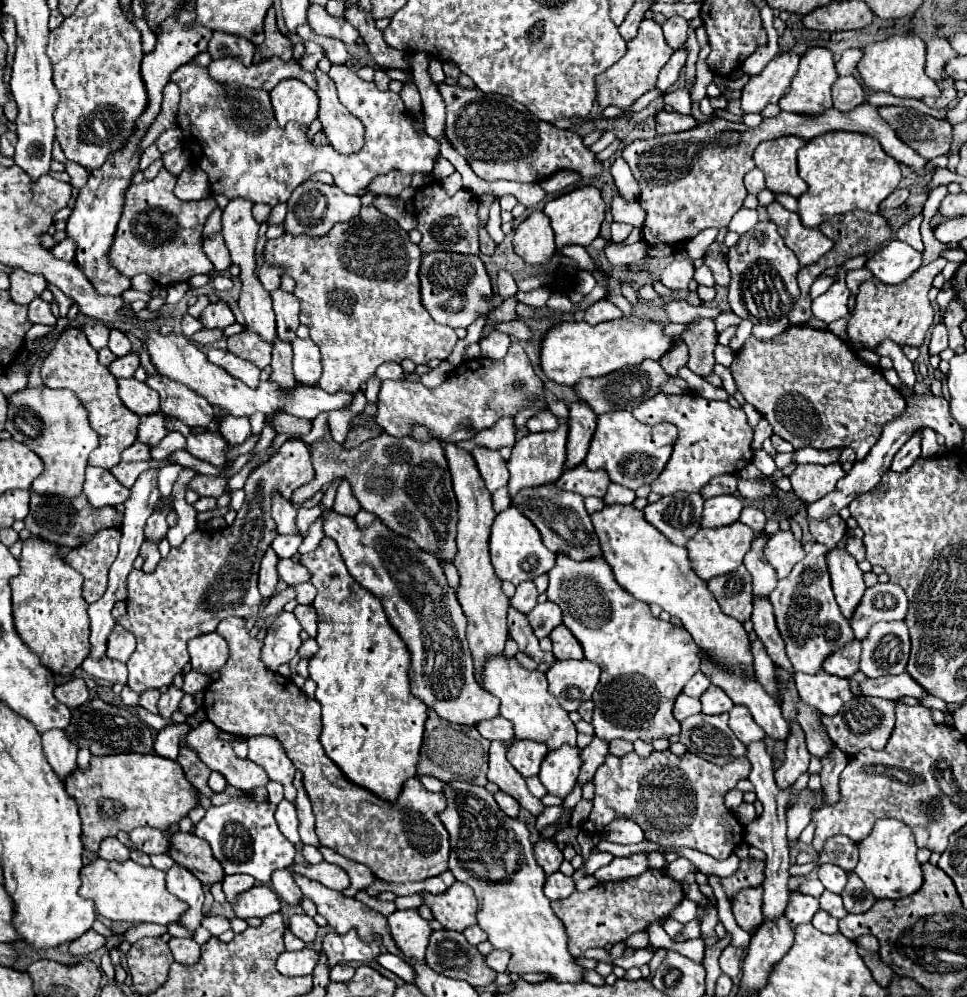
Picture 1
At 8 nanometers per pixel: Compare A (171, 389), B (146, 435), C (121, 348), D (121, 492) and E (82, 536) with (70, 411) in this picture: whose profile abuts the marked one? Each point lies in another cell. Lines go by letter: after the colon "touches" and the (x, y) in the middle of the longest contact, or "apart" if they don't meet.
A: apart
B: apart
C: apart
D: touches (84, 479)
E: touches (54, 494)

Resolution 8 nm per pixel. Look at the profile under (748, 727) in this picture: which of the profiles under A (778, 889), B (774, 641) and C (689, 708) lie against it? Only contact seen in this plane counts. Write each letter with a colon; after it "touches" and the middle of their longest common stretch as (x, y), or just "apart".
A: touches (754, 742)
B: apart
C: apart

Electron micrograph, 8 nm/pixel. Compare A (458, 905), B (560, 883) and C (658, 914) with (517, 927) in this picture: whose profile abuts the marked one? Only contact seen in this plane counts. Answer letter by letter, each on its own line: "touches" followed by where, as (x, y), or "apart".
A: touches (475, 896)
B: touches (543, 890)
C: touches (564, 929)

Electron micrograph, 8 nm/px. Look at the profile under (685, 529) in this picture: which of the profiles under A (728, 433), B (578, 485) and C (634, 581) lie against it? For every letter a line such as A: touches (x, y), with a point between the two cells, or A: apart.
A: touches (680, 491)
B: apart
C: touches (660, 532)

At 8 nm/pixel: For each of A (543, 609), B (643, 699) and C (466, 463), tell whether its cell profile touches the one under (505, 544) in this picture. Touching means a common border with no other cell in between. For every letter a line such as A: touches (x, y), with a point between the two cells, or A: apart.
A: apart
B: touches (553, 565)
C: touches (489, 553)

